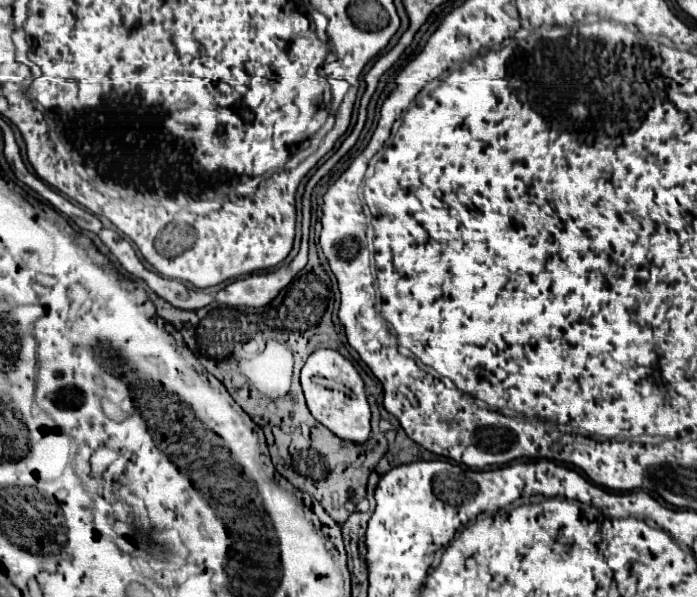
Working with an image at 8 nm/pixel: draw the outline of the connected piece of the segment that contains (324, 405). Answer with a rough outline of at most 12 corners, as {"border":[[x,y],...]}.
{"border":[[336,350],[302,368],[310,414],[338,438],[370,436],[356,368]]}

